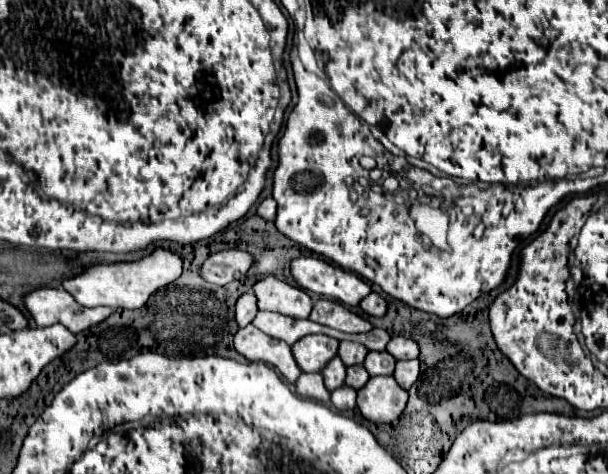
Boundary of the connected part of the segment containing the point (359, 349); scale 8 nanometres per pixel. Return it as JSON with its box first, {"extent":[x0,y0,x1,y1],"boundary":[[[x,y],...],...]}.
{"extent":[337,341,367,367],"boundary":[[[341,341],[337,355],[341,357],[341,361],[347,367],[361,365],[363,359],[365,359],[365,355],[367,355],[367,347],[363,347],[361,343],[353,343],[353,341]]]}

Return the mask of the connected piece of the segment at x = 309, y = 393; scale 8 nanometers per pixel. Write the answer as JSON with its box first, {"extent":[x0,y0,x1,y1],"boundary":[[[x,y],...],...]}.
{"extent":[295,373,331,403],"boundary":[[[301,373],[295,383],[295,389],[297,389],[297,395],[301,395],[301,397],[329,403],[331,393],[325,389],[321,373]]]}

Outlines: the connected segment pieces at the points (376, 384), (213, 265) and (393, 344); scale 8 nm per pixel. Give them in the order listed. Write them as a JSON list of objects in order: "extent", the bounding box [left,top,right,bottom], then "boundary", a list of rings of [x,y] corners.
[{"extent":[357,377,409,423],"boundary":[[[371,377],[365,387],[357,391],[357,407],[367,421],[391,423],[395,421],[407,403],[409,395],[393,377]]]},{"extent":[199,249,253,285],"boundary":[[[239,249],[217,251],[203,261],[199,275],[209,283],[227,285],[233,279],[243,279],[251,263],[253,263],[253,257],[245,251],[239,251]]]},{"extent":[387,337,419,359],"boundary":[[[391,337],[391,341],[387,343],[387,351],[395,359],[417,359],[417,355],[419,355],[417,343],[407,337]]]}]

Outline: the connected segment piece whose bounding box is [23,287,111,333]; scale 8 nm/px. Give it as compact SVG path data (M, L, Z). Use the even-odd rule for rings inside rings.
M41 287L27 293L23 297L23 305L39 327L51 327L55 323L61 323L71 333L85 331L111 315L109 307L83 307L75 303L75 299L67 295L67 291L53 287Z

